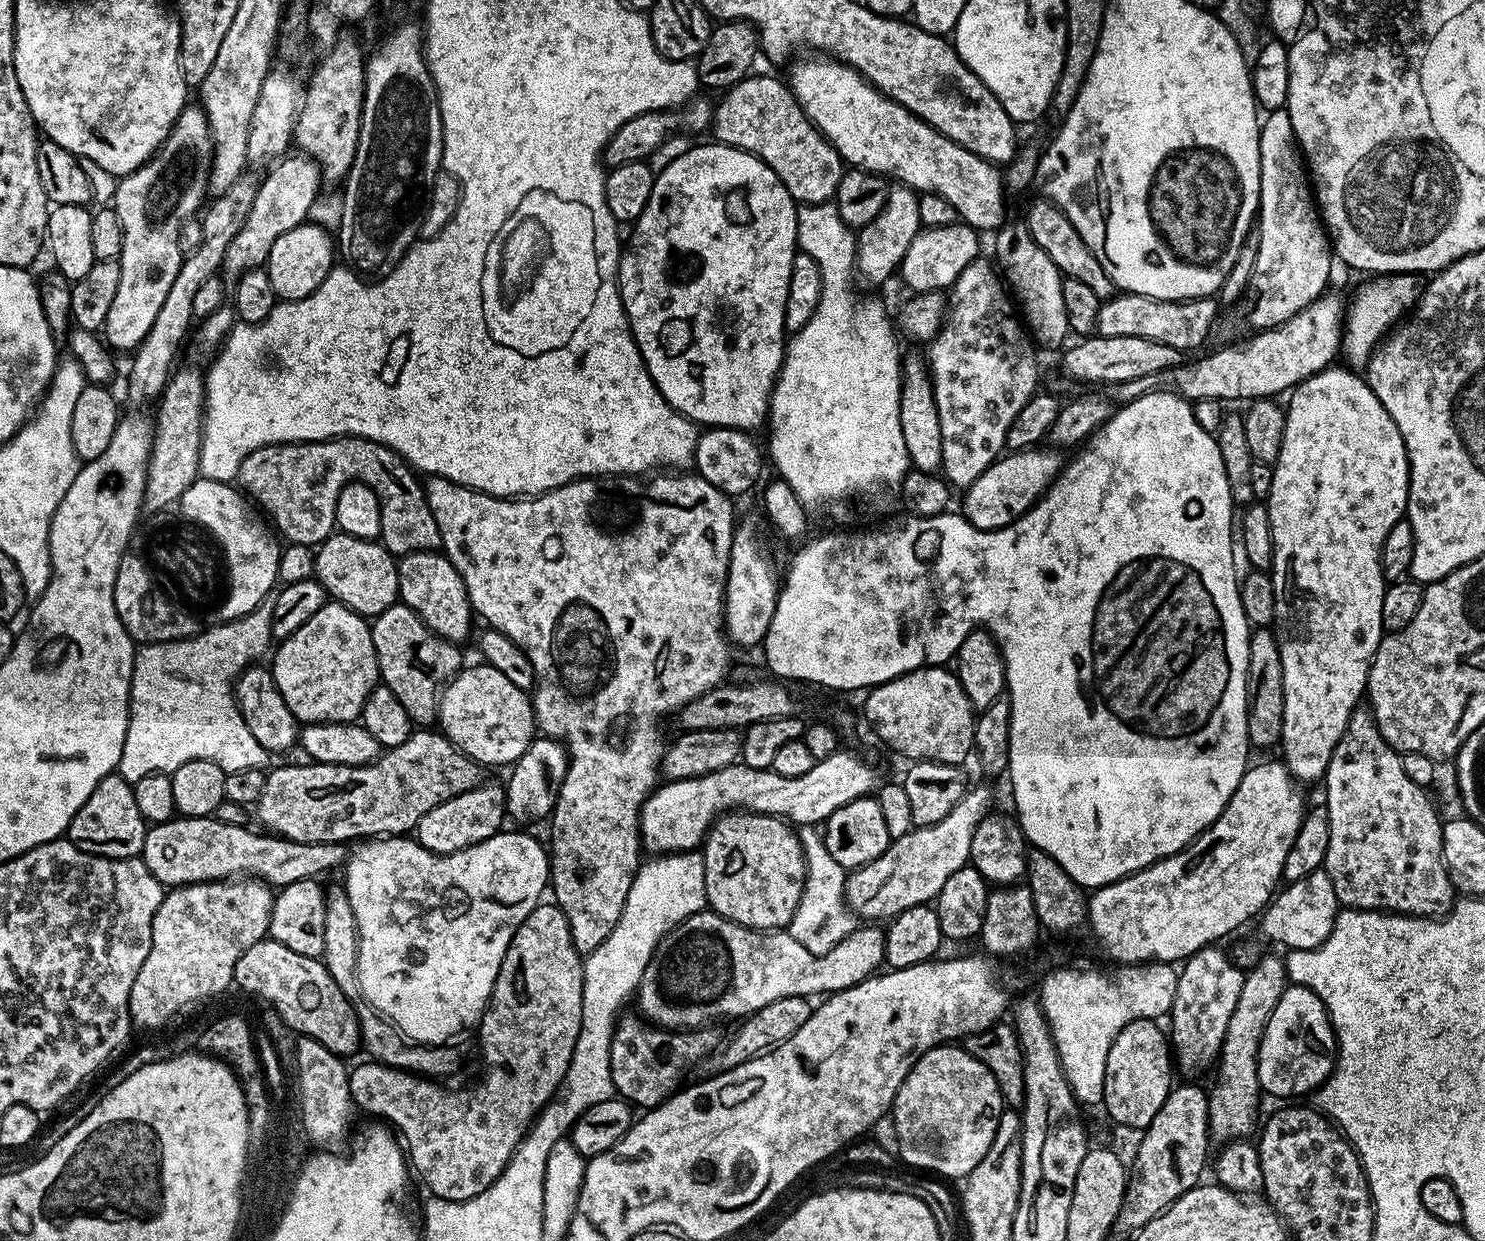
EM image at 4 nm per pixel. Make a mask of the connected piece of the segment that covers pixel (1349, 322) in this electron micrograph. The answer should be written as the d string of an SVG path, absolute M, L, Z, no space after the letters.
M1411 272L1380 274L1369 280L1372 281L1357 290L1352 304L1350 300L1346 308L1346 319L1342 324L1342 356L1345 356L1349 360L1347 363L1356 370L1363 369L1367 365L1372 353L1385 339L1389 329L1401 317L1415 309L1416 301L1419 300L1422 291L1422 284L1416 281L1419 279Z

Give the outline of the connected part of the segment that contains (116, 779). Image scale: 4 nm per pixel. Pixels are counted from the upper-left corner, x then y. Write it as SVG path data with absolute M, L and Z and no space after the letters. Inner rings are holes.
M113 774L98 782L94 794L86 798L82 810L74 814L66 836L84 852L111 860L131 860L144 851L145 831L146 821L135 802L133 785L127 784L119 774Z

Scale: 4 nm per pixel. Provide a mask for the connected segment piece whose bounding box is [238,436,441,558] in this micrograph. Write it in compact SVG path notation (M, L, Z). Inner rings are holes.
M338 436L335 440L311 440L308 444L271 444L250 453L238 466L238 472L240 472L239 487L252 500L254 498L261 504L256 503L266 513L275 531L288 544L309 546L323 544L329 536L333 535L336 528L338 494L342 494L344 487L352 481L360 480L366 486L373 488L380 498L382 543L393 556L399 558L409 556L411 552L435 552L441 547L438 522L424 497L424 484L416 481L417 473L413 471L408 461L384 444L373 444L361 436Z

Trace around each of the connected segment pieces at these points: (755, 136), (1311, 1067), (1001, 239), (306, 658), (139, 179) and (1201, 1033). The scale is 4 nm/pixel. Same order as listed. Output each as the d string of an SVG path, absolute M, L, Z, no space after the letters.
M749 74L714 104L711 135L719 143L740 148L759 158L786 186L792 199L801 205L827 204L836 195L846 165L832 143L810 122L802 106L792 97L783 79Z
M1292 984L1284 989L1270 1022L1266 1022L1258 1054L1261 1089L1272 1096L1304 1096L1315 1093L1328 1080L1336 1064L1338 1045L1328 1011L1310 988Z
M1009 221L995 233L994 239L994 250L999 262L997 265L1015 301L1018 304L1020 302L1019 307L1022 310L1024 307L1024 318L1035 343L1041 349L1054 350L1060 347L1064 338L1068 338L1070 334L1069 323L1066 321L1066 306L1063 305L1062 273L1054 266L1054 262L1050 261L1050 256L1034 242L1025 221Z
M325 602L292 636L279 641L280 649L270 663L276 689L286 698L286 706L304 724L347 724L364 711L364 703L380 680L380 667L374 650L371 623L345 604Z
M185 106L156 153L141 168L117 183L120 185L116 188L114 207L122 222L120 277L118 294L114 294L114 303L110 306L110 314L106 314L106 322L102 329L102 336L108 348L117 353L131 353L139 348L146 334L150 334L150 326L154 326L154 318L158 318L158 310L162 310L162 302L174 283L174 278L178 278L180 263L185 258L180 249L180 228L201 211L205 203L204 195L209 195L210 192L208 174L212 171L212 131L203 107L195 107Z
M1220 946L1198 950L1183 961L1170 1013L1170 1045L1175 1067L1188 1075L1185 1077L1195 1077L1192 1076L1195 1072L1204 1072L1219 1061L1222 1042L1226 1038L1226 1026L1234 1015L1234 1006L1238 1006L1244 978L1241 966L1231 955L1227 956Z

